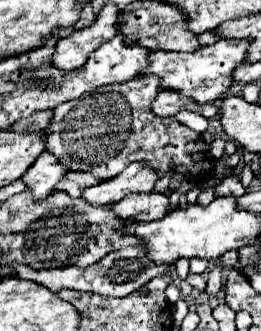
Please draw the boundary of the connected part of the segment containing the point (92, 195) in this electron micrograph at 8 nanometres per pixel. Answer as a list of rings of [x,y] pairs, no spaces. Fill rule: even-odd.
[[[133,162],[115,178],[89,186],[83,192],[83,198],[95,206],[101,206],[107,202],[113,204],[131,192],[153,192],[157,180],[159,180],[159,174],[155,174],[155,170],[151,170],[151,166]]]

